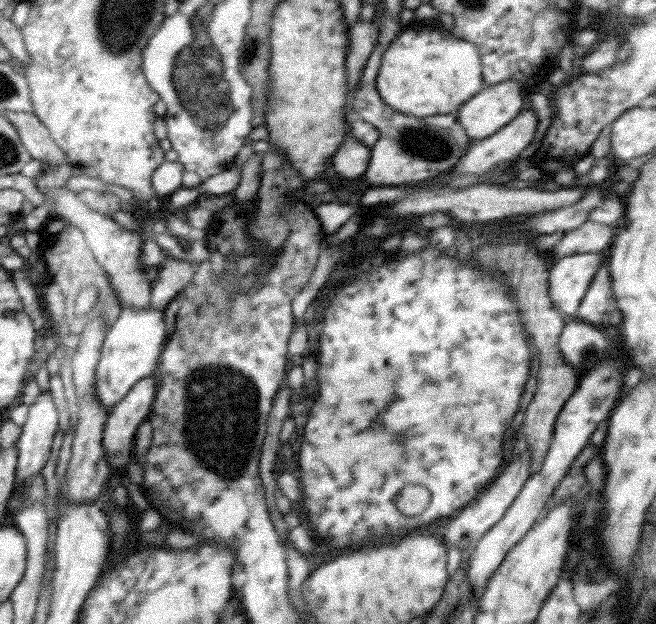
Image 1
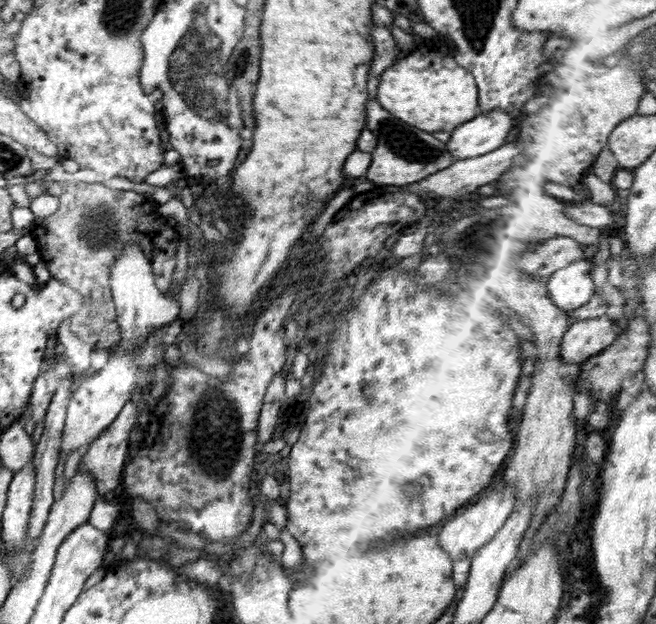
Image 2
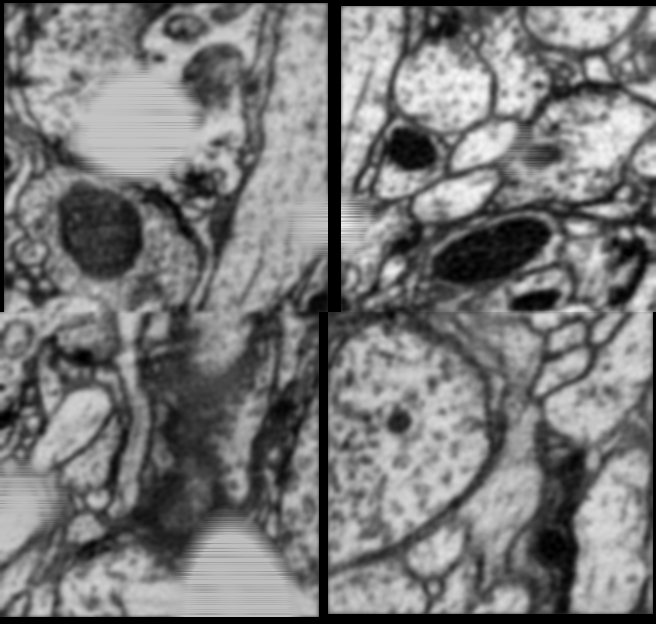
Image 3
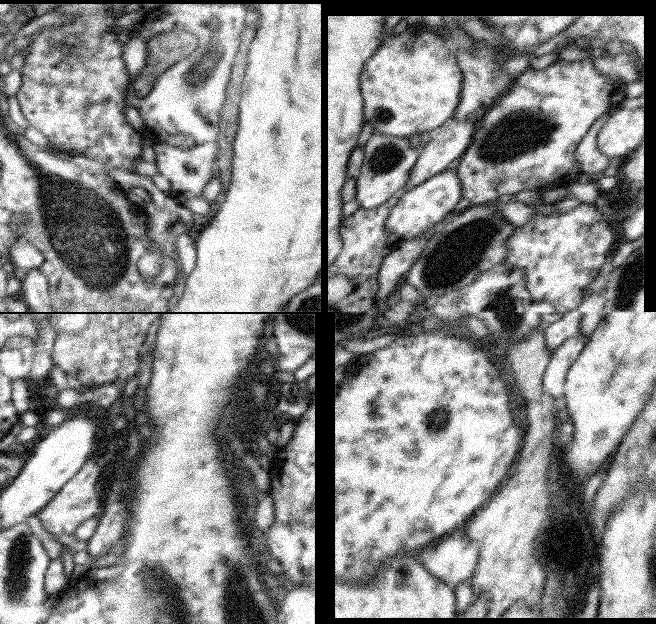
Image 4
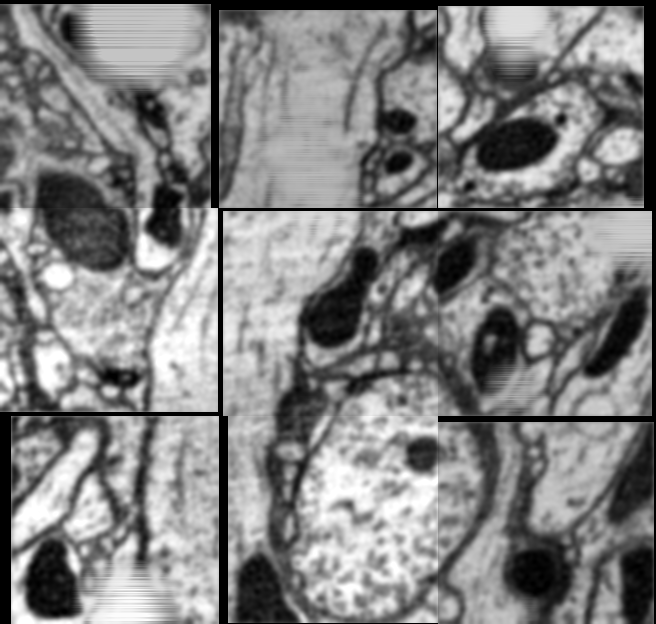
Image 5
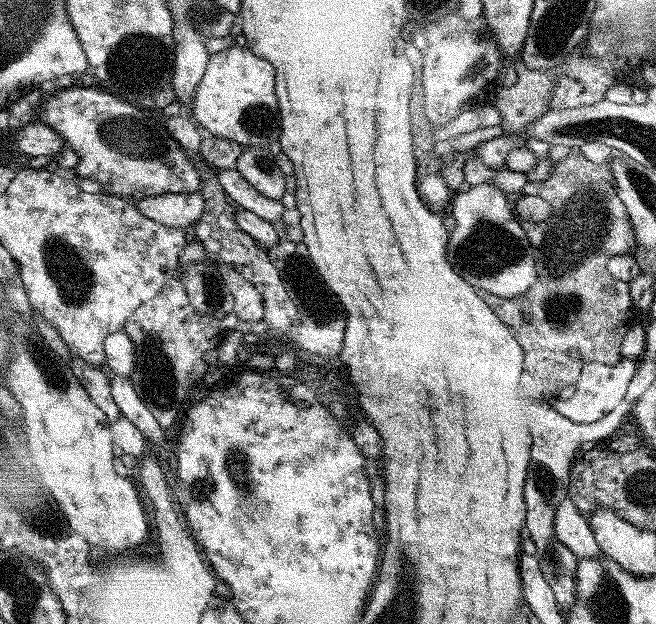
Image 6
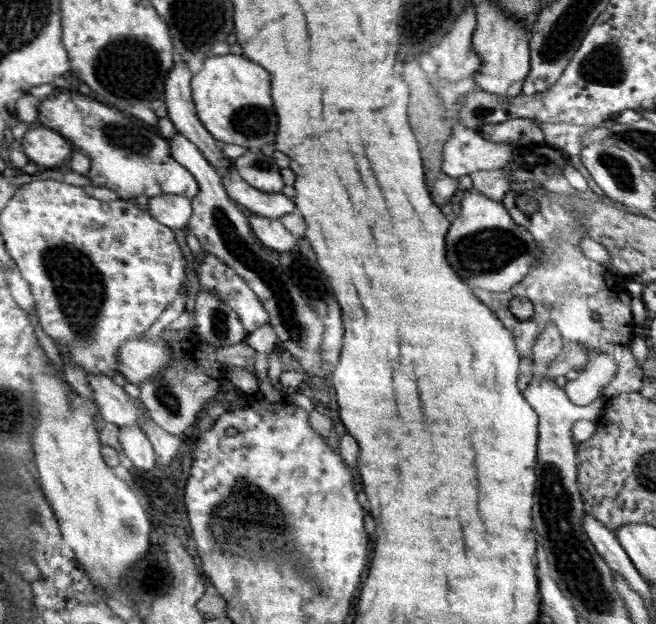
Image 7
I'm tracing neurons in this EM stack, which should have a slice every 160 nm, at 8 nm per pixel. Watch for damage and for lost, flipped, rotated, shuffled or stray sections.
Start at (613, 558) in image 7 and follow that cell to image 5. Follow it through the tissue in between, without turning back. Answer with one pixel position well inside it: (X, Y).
(95, 512)

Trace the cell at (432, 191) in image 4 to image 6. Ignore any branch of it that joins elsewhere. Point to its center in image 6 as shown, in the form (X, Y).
(262, 231)

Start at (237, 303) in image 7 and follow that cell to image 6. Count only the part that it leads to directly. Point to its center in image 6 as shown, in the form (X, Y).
(248, 306)

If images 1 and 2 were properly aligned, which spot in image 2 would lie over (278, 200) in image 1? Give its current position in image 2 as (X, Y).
(280, 195)

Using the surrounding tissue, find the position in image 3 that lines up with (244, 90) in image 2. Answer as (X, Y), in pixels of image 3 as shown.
(262, 102)

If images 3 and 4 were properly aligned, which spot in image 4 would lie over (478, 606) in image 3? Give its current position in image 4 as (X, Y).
(506, 600)

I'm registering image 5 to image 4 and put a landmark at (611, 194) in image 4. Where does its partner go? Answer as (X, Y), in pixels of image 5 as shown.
(615, 200)

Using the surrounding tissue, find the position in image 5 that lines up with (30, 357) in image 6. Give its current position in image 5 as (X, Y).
(625, 349)

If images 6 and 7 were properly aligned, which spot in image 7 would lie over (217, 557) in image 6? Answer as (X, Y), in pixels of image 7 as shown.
(213, 555)

